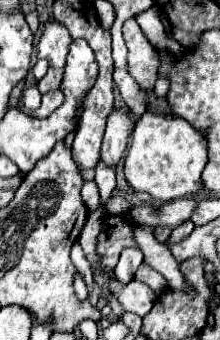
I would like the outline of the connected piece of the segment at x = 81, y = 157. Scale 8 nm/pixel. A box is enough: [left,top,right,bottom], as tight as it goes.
[73,50,115,168]

